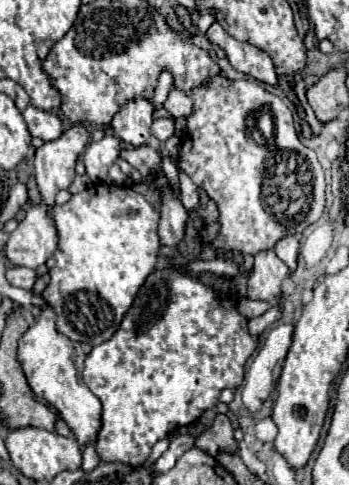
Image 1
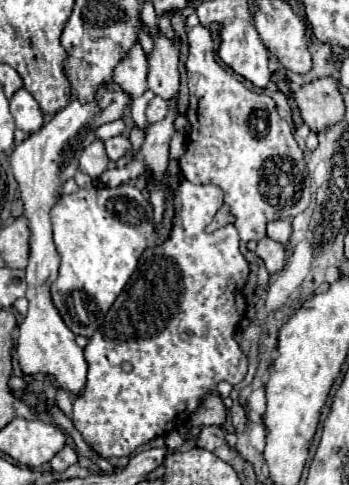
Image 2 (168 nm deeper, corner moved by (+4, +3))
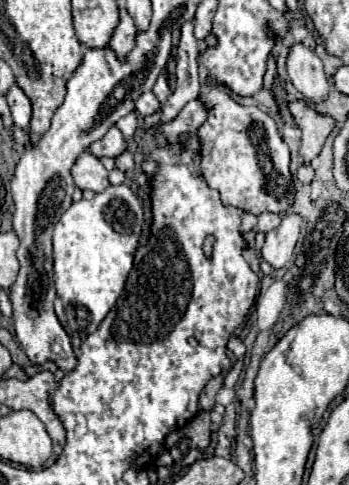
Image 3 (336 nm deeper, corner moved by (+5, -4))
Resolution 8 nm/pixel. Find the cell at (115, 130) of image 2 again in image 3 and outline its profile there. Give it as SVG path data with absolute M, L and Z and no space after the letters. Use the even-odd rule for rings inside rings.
M129 112L127 116L123 116L119 122L117 122L117 126L119 126L119 130L123 132L123 136L125 138L131 138L133 134L135 134L135 130L137 130L137 114L135 112Z

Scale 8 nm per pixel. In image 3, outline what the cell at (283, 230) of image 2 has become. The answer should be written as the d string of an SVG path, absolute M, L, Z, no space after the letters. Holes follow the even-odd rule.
M263 212L263 214L259 216L259 224L257 224L257 228L259 228L261 232L269 232L269 230L275 230L275 228L279 226L279 222L281 222L281 214Z

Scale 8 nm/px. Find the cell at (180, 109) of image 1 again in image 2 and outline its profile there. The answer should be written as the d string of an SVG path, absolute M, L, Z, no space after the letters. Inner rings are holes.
M158 33L154 51L148 59L148 87L164 101L176 99L180 91L180 63L178 49L172 41Z

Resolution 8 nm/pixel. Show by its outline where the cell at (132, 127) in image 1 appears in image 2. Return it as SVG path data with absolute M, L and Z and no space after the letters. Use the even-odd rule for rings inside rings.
M134 45L132 51L128 53L128 57L124 61L118 63L118 67L114 69L114 81L116 85L122 87L122 91L130 97L136 99L140 97L148 85L146 85L146 57L140 45Z

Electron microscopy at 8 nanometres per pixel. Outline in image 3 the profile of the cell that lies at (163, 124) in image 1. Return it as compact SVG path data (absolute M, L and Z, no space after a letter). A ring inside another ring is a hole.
M145 92L145 94L139 96L135 108L137 108L137 112L139 112L141 116L149 116L149 114L153 114L155 110L159 110L159 102L157 102L157 98L153 96L153 92Z

